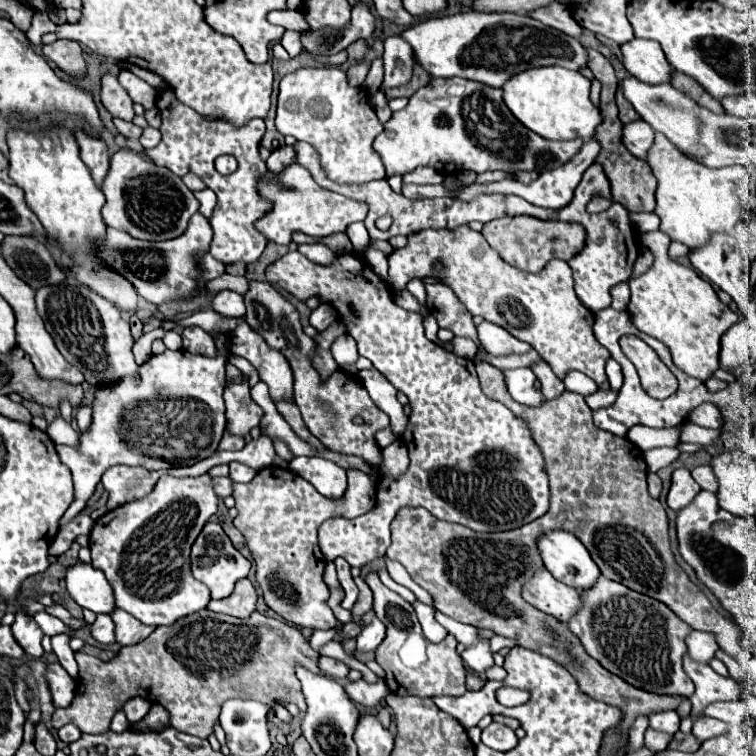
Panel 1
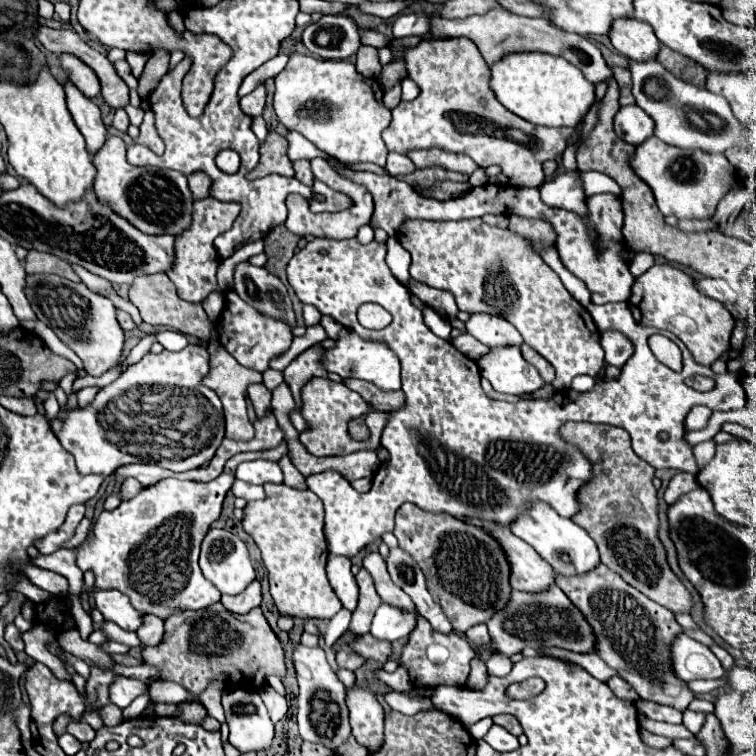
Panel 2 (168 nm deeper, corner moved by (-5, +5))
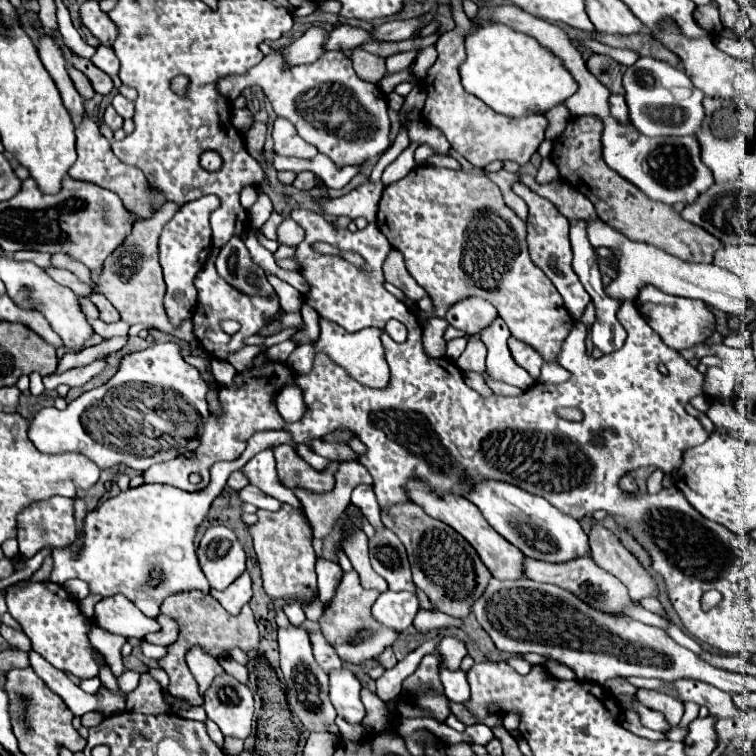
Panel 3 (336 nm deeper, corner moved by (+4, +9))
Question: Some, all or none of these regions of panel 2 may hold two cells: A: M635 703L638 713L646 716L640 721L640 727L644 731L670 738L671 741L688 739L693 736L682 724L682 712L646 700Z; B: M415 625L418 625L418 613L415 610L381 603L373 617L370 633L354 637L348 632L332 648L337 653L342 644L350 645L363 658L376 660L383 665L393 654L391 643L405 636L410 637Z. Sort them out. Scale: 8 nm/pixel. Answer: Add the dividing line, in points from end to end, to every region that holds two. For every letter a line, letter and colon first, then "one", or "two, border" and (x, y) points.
A: two, border (646, 717), (669, 723), (681, 723)
B: two, border (370, 632), (376, 637), (387, 639), (391, 642)

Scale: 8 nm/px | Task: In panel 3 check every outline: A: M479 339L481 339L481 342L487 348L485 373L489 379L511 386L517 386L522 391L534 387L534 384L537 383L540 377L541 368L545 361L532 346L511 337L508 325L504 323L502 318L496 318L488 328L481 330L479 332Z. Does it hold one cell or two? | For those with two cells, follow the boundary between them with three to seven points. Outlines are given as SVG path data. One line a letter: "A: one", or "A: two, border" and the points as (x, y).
A: two, border (511, 337), (507, 340), (510, 355), (537, 380)

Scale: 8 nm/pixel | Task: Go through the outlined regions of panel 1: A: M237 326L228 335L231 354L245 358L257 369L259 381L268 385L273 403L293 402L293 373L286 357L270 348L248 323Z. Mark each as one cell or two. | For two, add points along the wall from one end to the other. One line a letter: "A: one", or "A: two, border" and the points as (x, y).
A: one

